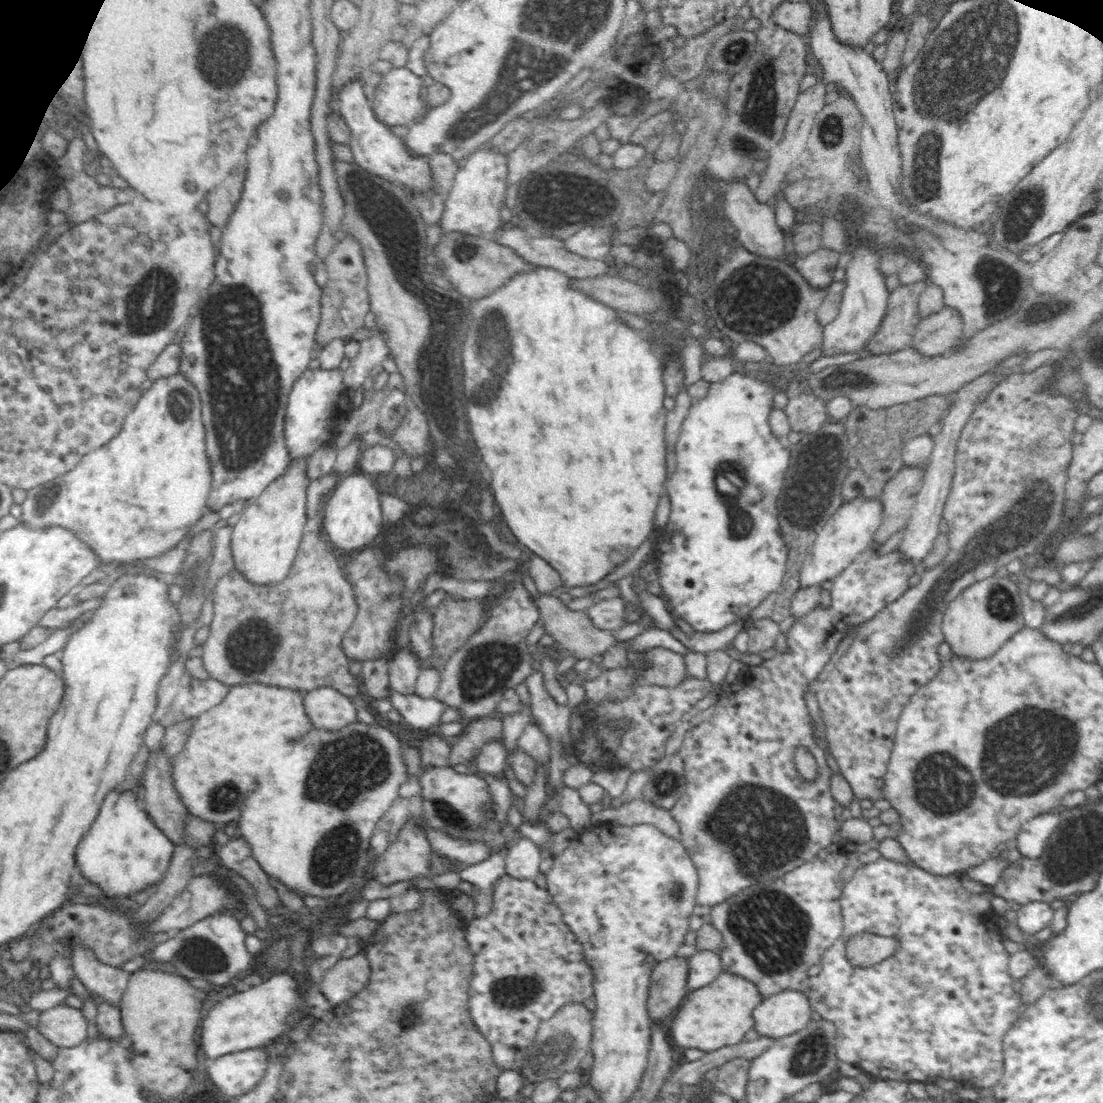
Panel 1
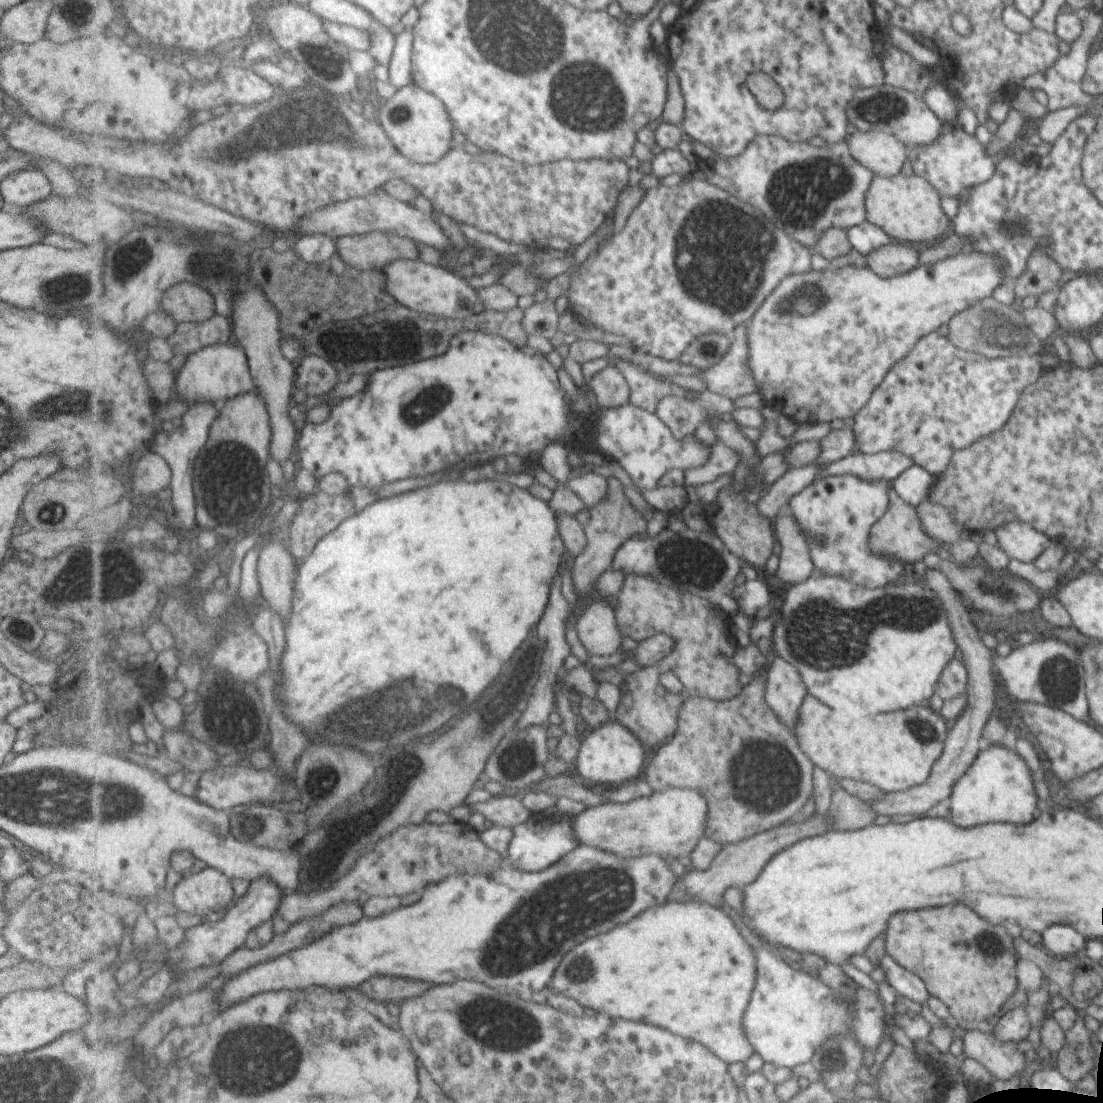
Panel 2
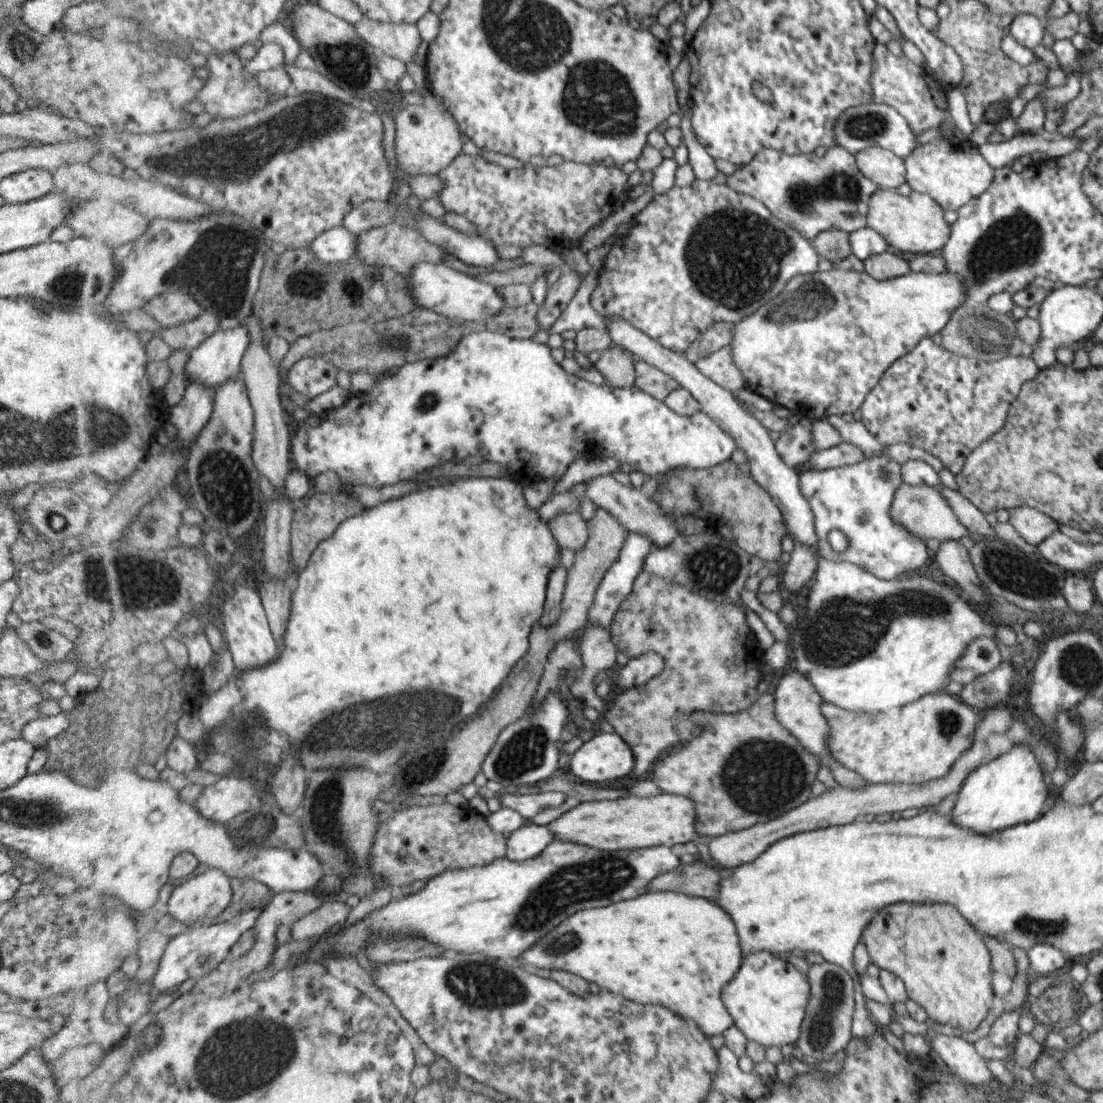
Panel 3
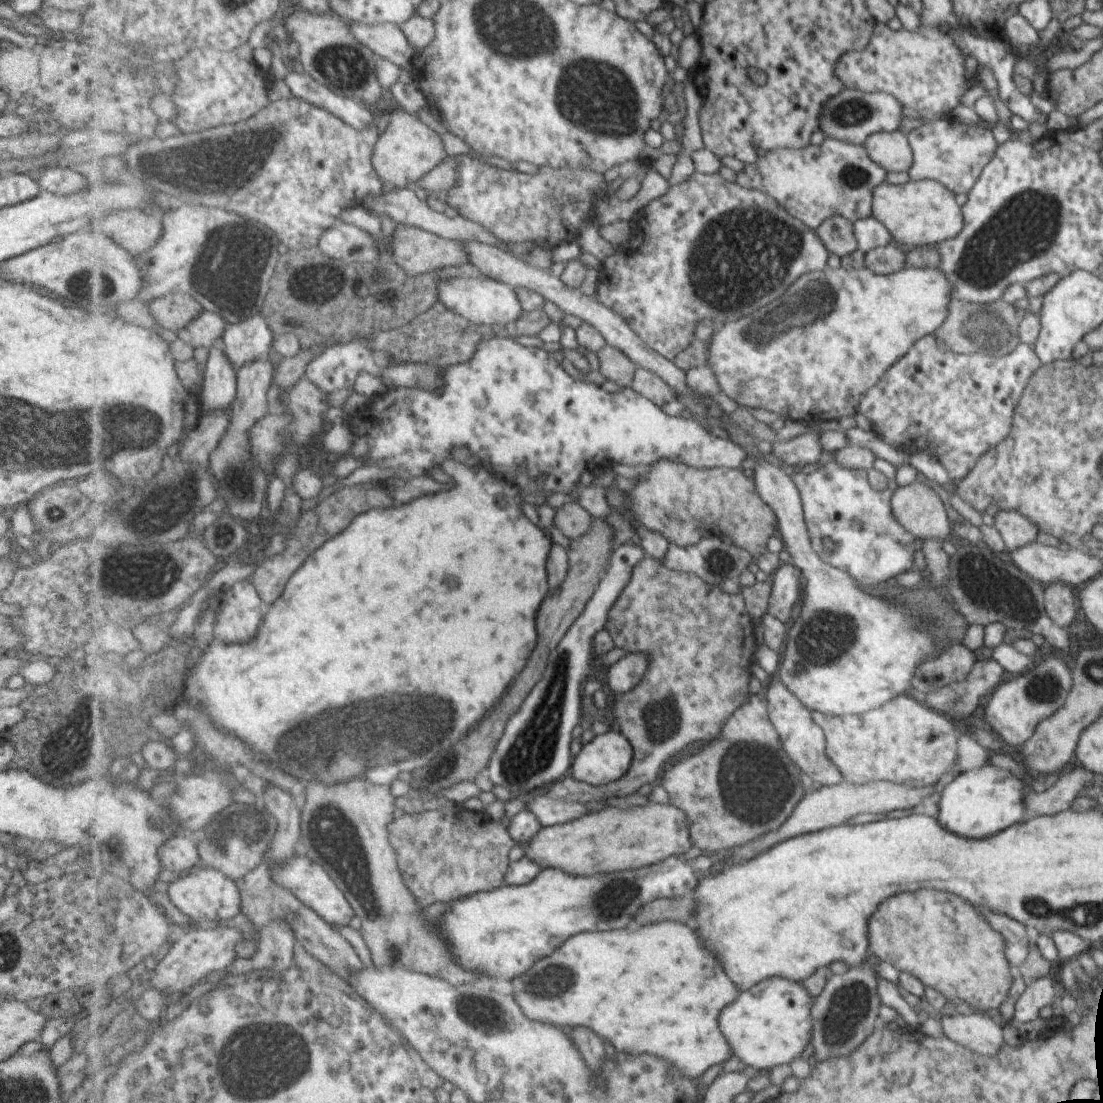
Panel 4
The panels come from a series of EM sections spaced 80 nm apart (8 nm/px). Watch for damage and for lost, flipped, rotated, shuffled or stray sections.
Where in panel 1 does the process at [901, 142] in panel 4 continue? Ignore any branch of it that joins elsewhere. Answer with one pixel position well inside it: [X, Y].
[782, 1015]

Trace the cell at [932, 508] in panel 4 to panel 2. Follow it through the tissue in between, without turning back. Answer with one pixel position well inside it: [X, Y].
[897, 535]

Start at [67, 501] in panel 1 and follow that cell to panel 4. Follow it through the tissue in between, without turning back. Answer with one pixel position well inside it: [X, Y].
[655, 990]

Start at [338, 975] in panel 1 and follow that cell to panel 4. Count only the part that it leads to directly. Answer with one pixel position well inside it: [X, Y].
[1015, 530]

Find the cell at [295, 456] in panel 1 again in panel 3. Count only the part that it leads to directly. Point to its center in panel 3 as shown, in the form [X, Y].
[527, 843]

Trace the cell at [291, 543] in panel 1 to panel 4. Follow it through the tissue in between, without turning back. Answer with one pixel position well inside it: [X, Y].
[614, 840]

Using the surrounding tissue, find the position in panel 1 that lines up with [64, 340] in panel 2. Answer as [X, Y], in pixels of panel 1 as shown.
[968, 209]

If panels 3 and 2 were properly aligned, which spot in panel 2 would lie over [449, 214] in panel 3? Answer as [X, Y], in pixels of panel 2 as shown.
[443, 213]

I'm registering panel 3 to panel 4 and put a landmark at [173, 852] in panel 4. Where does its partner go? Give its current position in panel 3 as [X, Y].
[176, 861]

